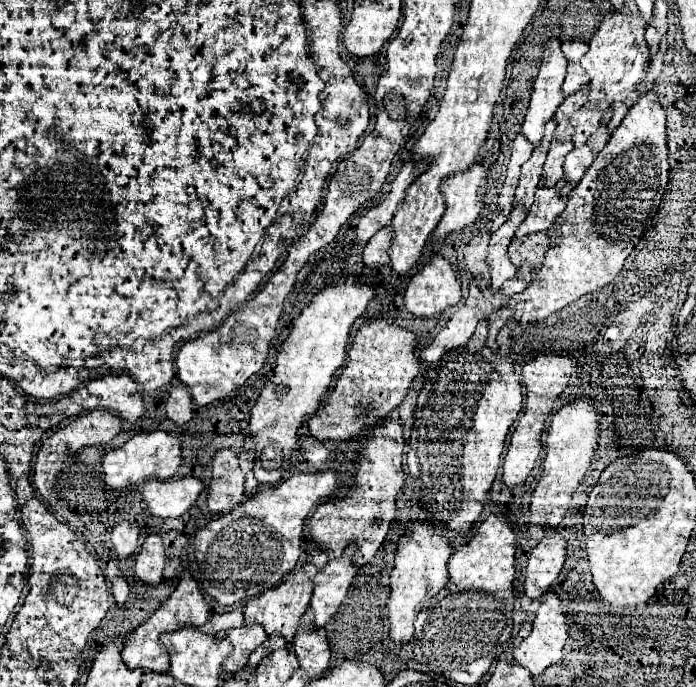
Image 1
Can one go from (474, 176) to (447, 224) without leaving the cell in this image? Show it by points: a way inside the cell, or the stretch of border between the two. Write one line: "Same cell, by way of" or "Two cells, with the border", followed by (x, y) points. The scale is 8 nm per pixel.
Same cell, by way of (460, 199)

